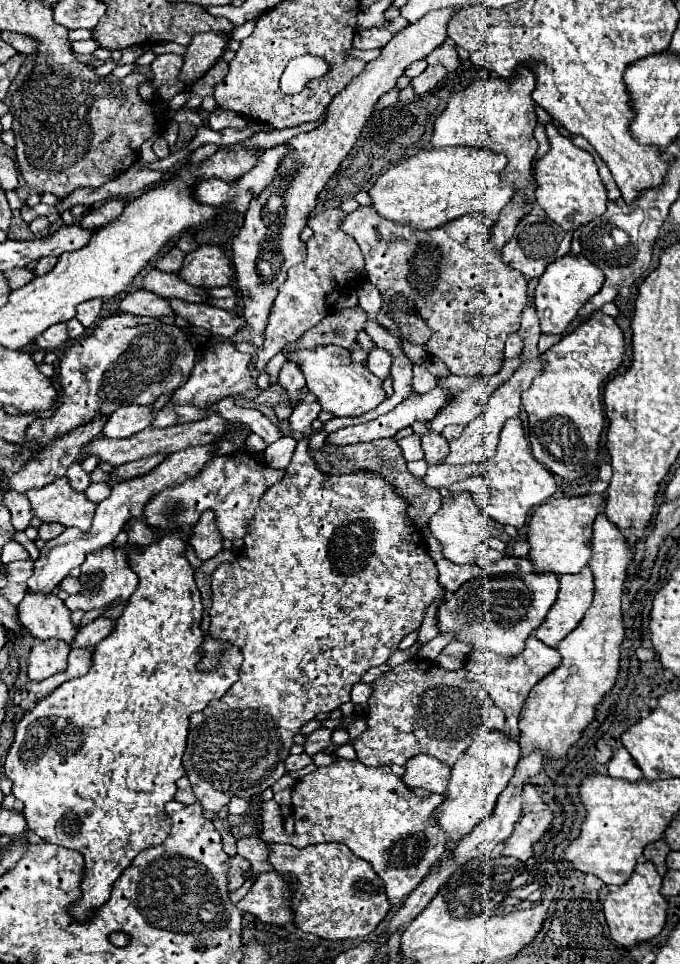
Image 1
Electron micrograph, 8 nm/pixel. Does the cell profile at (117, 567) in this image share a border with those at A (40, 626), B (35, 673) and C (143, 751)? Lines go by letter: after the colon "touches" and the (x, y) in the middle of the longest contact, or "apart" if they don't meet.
A: touches (66, 607)
B: apart
C: touches (133, 571)

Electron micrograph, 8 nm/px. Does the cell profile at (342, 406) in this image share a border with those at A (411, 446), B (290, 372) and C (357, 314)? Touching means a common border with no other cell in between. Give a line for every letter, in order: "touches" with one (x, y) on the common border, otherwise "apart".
A: apart
B: touches (300, 368)
C: touches (322, 345)

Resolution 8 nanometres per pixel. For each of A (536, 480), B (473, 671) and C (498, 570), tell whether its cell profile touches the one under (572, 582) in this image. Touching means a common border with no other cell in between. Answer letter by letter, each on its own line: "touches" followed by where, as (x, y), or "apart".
A: apart
B: touches (544, 643)
C: touches (551, 606)

